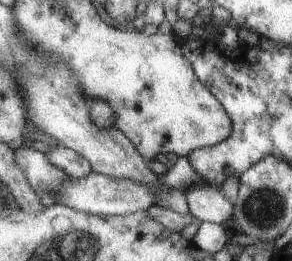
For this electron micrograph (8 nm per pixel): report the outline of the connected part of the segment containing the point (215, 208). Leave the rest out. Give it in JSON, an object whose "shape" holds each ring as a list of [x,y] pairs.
{"shape":[[[199,182],[189,186],[185,191],[185,199],[190,214],[200,222],[213,222],[227,225],[232,215],[232,203],[207,182]]]}

